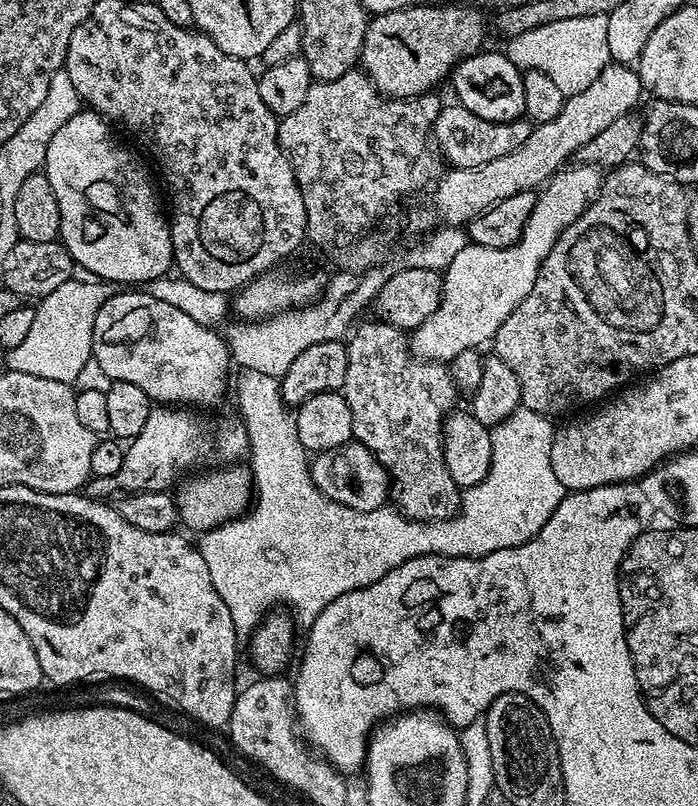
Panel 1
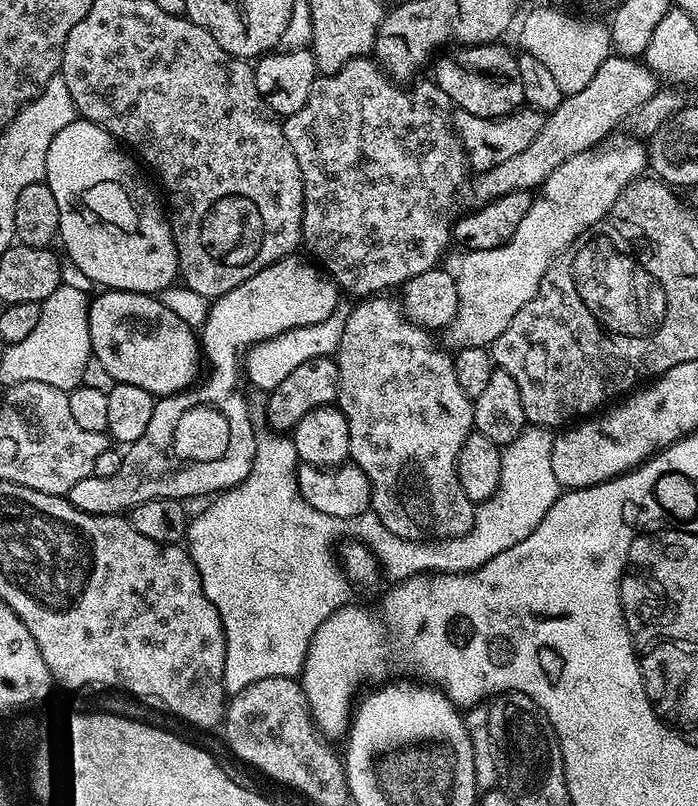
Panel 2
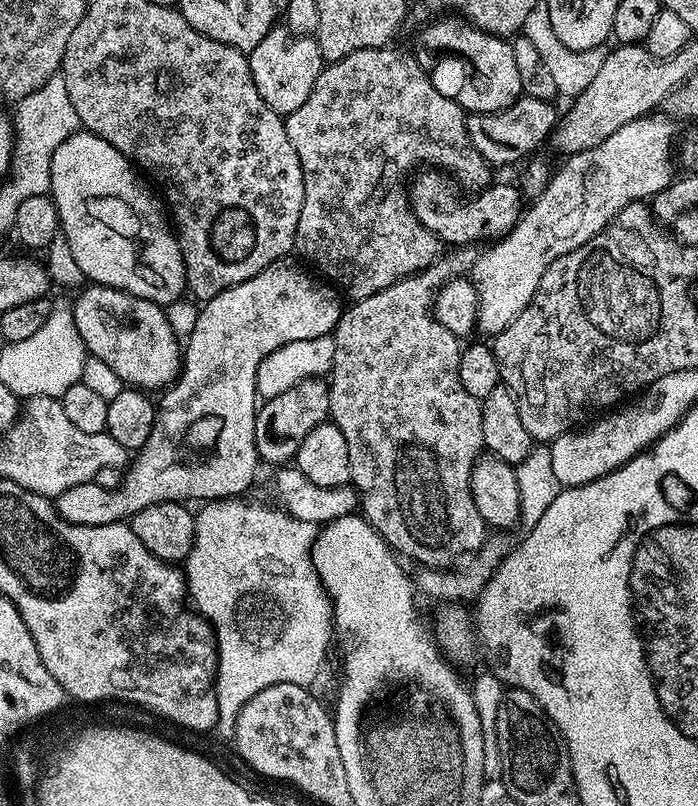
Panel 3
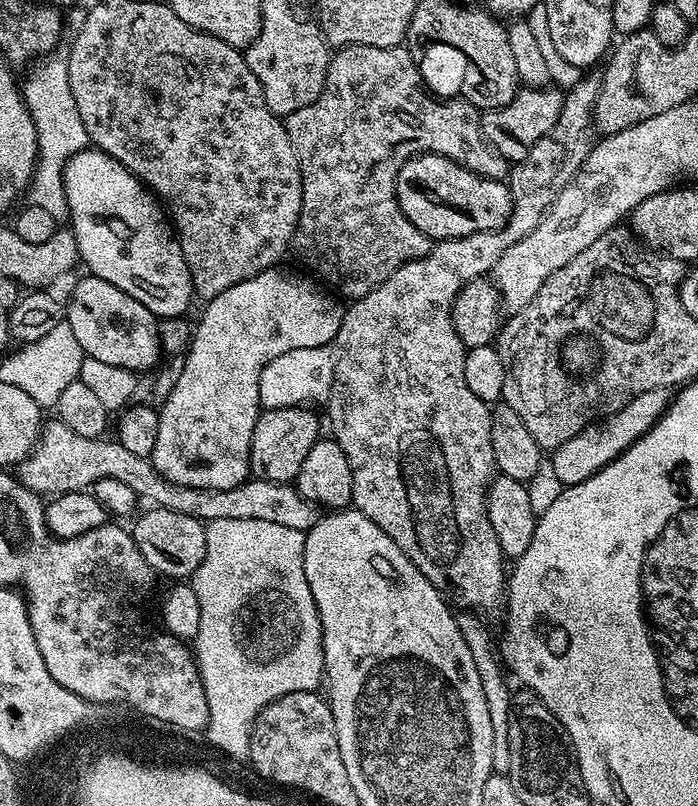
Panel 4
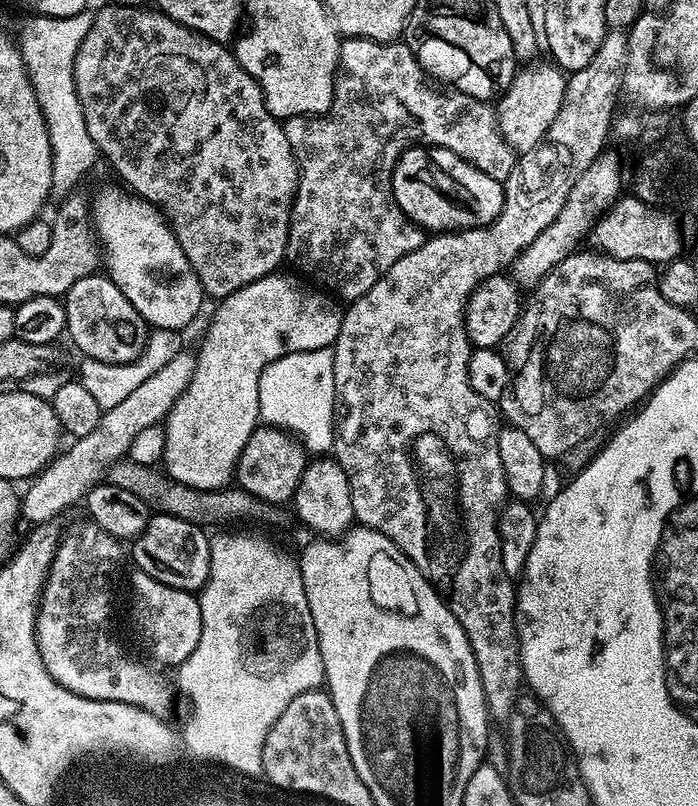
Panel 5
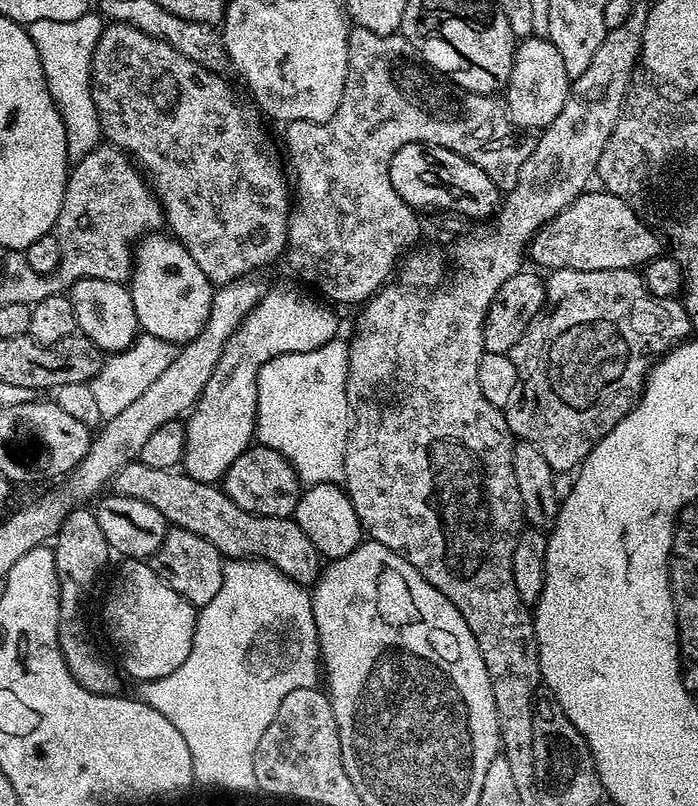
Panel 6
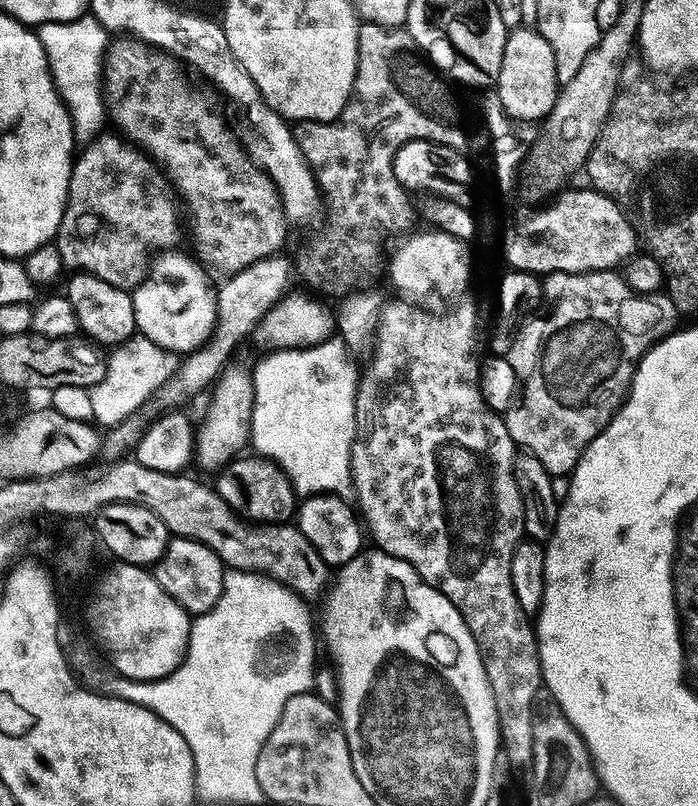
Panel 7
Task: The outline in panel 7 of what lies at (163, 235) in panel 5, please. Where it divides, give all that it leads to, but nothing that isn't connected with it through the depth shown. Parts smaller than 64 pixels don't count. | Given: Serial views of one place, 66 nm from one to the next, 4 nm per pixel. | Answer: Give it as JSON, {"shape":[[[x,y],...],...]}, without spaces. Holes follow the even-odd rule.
{"shape":[[[165,253],[152,266],[147,279],[132,292],[132,301],[139,335],[166,351],[187,354],[203,347],[212,337],[216,326],[217,289],[214,284],[212,288],[203,263],[178,253]]]}

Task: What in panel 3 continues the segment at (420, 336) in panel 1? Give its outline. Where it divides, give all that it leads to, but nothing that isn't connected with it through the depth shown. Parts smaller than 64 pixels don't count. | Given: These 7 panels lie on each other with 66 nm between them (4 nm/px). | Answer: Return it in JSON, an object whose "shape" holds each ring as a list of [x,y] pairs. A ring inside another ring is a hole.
{"shape":[[[663,114],[646,115],[641,120],[635,120],[626,126],[622,126],[622,130],[614,130],[614,134],[610,134],[610,138],[606,138],[606,142],[598,142],[598,146],[594,146],[590,150],[571,153],[571,155],[565,159],[568,161],[566,161],[557,172],[555,169],[555,172],[551,175],[551,178],[548,181],[548,185],[544,187],[544,192],[540,196],[535,197],[533,204],[536,205],[534,205],[529,212],[527,209],[527,211],[521,215],[520,221],[516,223],[515,228],[513,228],[507,236],[495,241],[495,243],[489,247],[492,248],[489,252],[482,252],[477,257],[476,263],[472,266],[470,279],[472,283],[475,284],[477,292],[480,293],[478,328],[481,333],[483,331],[489,332],[489,337],[494,338],[502,330],[506,330],[506,326],[510,326],[510,322],[514,322],[514,318],[518,318],[518,314],[522,314],[522,310],[526,310],[526,306],[532,301],[534,294],[538,290],[538,286],[542,282],[542,274],[546,274],[546,270],[553,262],[558,258],[562,258],[566,254],[570,254],[570,250],[578,250],[578,246],[590,242],[590,238],[597,236],[628,204],[647,201],[649,198],[657,196],[667,184],[672,183],[674,179],[674,173],[672,173],[672,156],[674,160],[674,148],[672,152],[672,135],[676,132],[676,128],[672,124],[675,123]]]}

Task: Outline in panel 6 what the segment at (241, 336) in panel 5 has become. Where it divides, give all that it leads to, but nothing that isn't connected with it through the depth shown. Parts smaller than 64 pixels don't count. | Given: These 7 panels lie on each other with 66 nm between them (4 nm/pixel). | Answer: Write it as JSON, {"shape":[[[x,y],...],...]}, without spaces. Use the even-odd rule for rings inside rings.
{"shape":[[[269,289],[240,324],[239,330],[228,339],[222,356],[214,368],[214,373],[206,382],[196,401],[196,407],[189,413],[184,424],[182,468],[188,476],[200,483],[217,483],[223,479],[235,458],[238,458],[251,445],[256,425],[257,378],[260,368],[266,362],[274,357],[284,356],[286,353],[304,353],[318,349],[337,337],[338,318],[335,312],[328,308],[330,306],[327,303],[315,295],[312,296],[296,290]]]}

